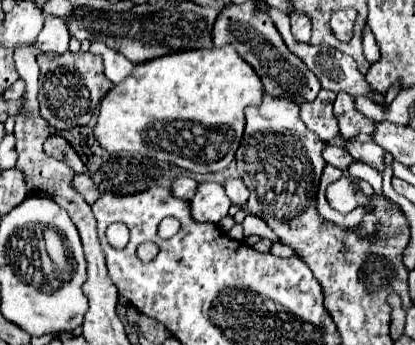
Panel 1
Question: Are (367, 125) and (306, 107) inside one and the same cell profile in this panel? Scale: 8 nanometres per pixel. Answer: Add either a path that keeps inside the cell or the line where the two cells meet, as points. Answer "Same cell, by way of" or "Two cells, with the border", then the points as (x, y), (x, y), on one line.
Two cells, with the border (337, 93), (337, 97), (336, 99), (334, 99), (333, 102), (333, 114), (337, 119), (340, 135)

